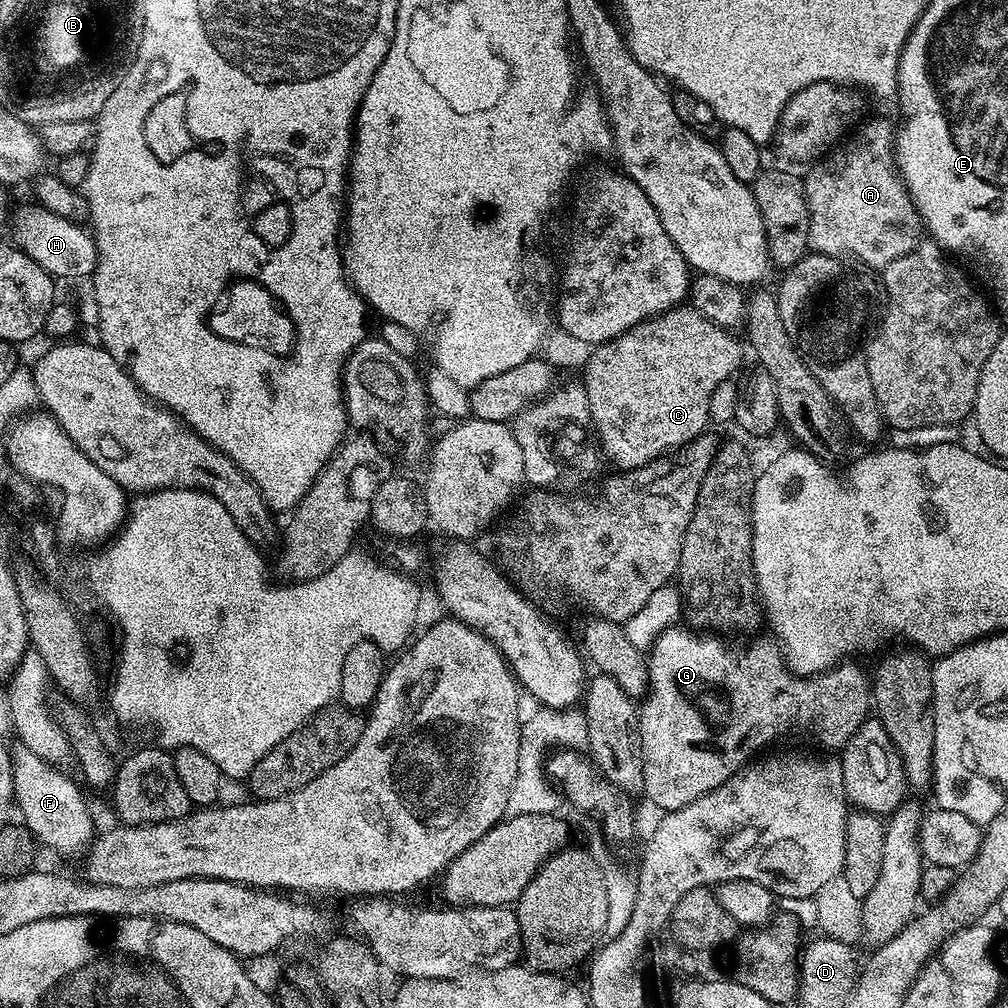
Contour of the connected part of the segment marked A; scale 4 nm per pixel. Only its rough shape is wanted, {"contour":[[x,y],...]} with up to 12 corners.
{"contour":[[866,120],[803,177],[808,242],[883,270],[926,228],[894,124]]}

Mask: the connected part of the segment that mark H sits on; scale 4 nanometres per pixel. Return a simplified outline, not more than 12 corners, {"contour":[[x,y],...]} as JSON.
{"contour":[[30,204],[15,245],[52,277],[88,278],[96,241],[77,221]]}

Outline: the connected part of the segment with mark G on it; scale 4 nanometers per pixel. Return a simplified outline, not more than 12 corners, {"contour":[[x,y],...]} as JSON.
{"contour":[[671,626],[647,653],[643,795],[722,786],[776,732],[775,639]]}

